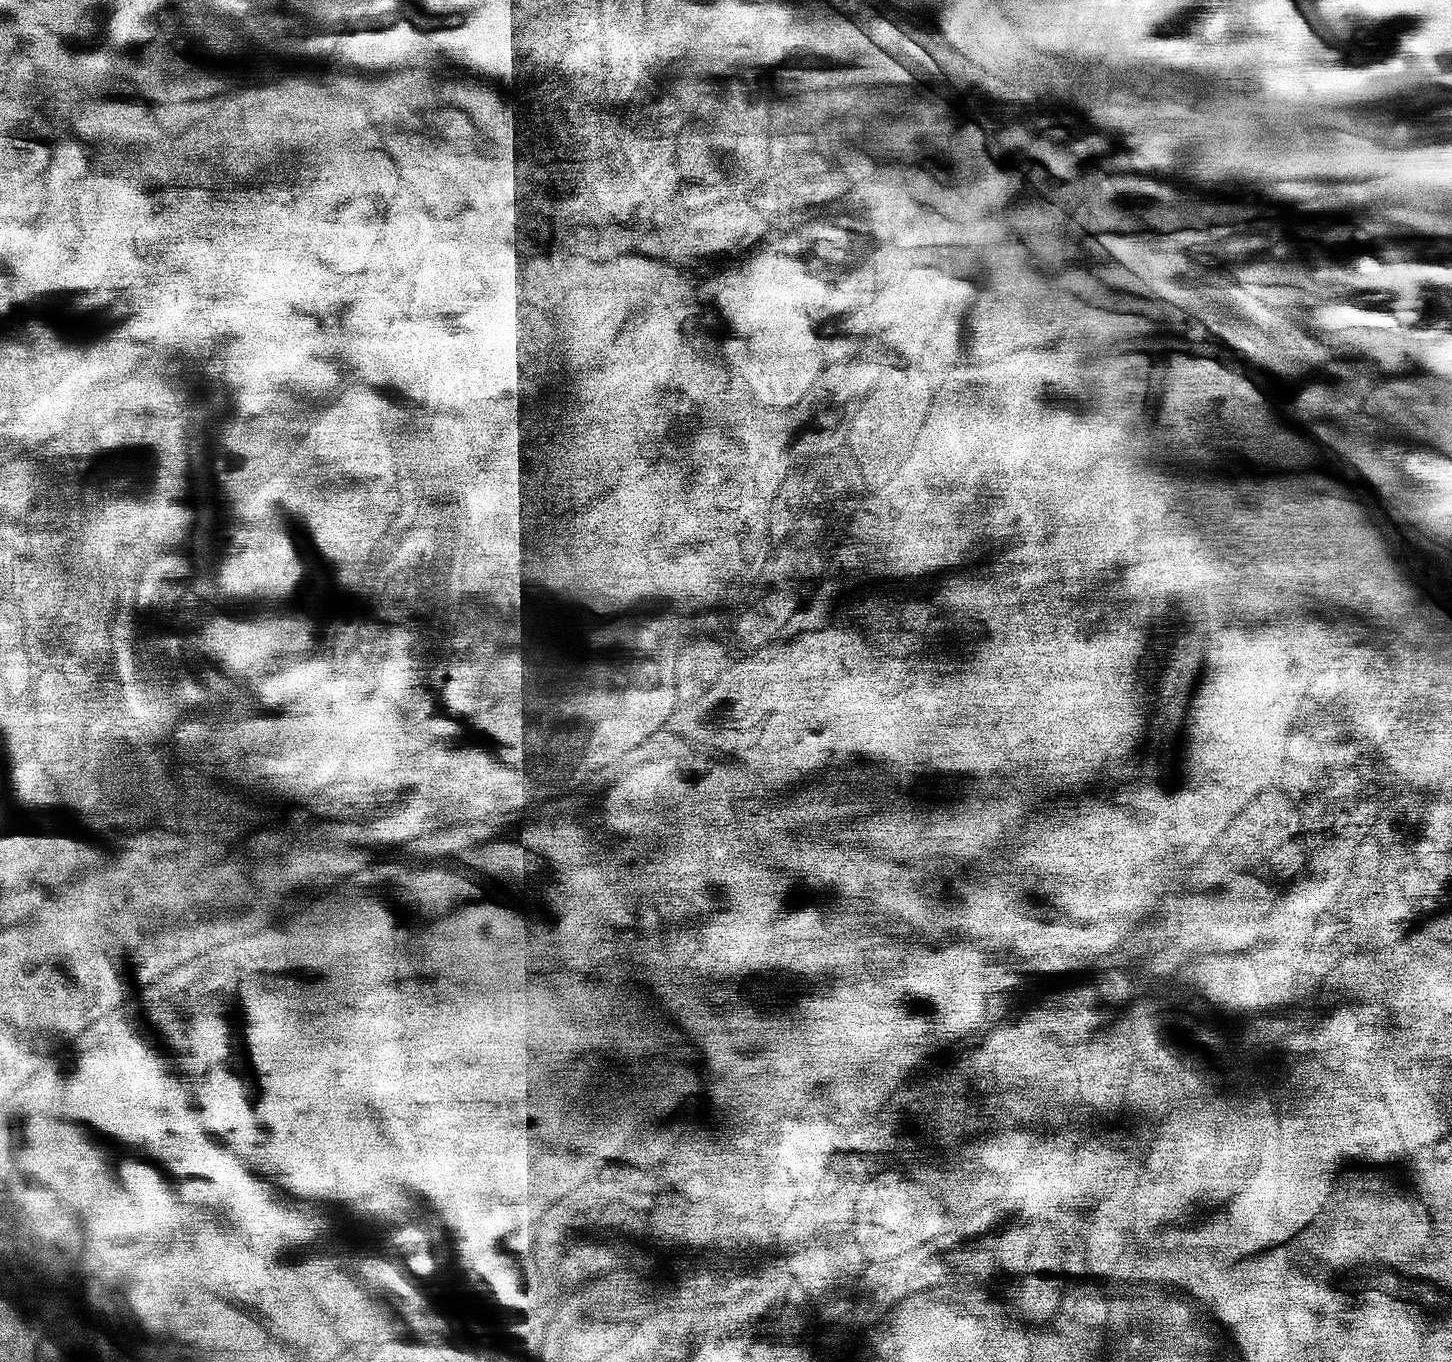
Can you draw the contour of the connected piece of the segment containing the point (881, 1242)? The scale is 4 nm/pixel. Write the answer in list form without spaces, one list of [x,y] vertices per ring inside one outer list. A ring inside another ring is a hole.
[[[908,1171],[880,1172],[877,1176],[875,1173],[869,1175],[862,1202],[858,1202],[858,1248],[868,1255],[869,1261],[894,1258],[894,1254],[906,1254],[906,1250],[914,1250],[922,1242],[937,1239],[949,1220],[942,1202],[922,1182],[914,1182]]]

